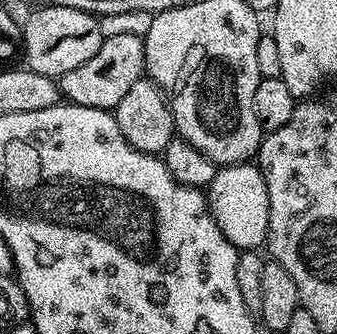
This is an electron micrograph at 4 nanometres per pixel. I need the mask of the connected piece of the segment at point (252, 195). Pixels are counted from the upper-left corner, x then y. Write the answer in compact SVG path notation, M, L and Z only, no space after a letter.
M250 161L219 166L205 196L216 225L220 225L220 233L228 237L232 246L239 251L253 251L265 244L268 233L268 185L264 185L262 170L258 166Z

